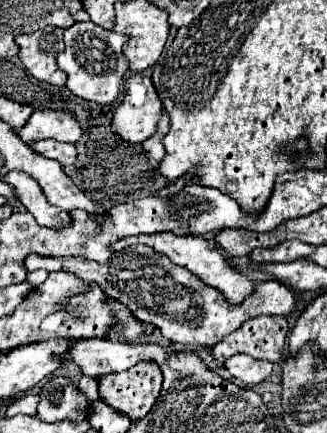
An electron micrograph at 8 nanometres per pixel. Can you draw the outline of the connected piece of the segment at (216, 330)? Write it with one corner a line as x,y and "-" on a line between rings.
135,246
135,248
125,248
121,252
113,252
111,258
103,264
81,256
49,258
39,254
29,254
23,264
27,272
39,268
47,272
65,270
79,276
85,282
97,282
109,298
121,300
141,322
157,326
165,338
185,346
201,344
211,348
217,342
221,342
225,336
229,336
233,330
237,330
239,324
257,316
265,314
279,314
285,318
293,316
299,300
299,296
287,286
275,280
267,280
267,282
255,282
255,290
241,304
231,304
219,290
207,286
195,274
187,272
187,268
173,264
167,256
147,246

